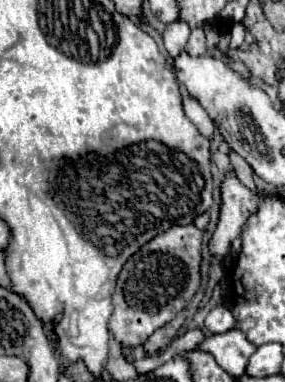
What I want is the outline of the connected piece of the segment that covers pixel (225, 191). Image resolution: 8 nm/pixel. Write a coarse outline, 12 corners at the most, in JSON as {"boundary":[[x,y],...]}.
{"boundary":[[233,170],[219,184],[219,222],[209,242],[211,264],[227,258],[231,242],[261,196]]}

